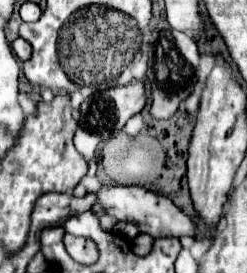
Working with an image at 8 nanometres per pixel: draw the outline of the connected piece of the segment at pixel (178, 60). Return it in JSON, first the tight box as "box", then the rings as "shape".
{"box":[147,18,201,120],"shape":[[[165,18],[157,22],[153,36],[155,36],[155,42],[149,54],[149,70],[147,70],[147,82],[151,88],[149,112],[155,120],[169,120],[179,110],[181,102],[185,102],[191,96],[197,84],[197,68],[199,68],[201,54],[199,54],[197,42],[189,34],[171,28]]]}

